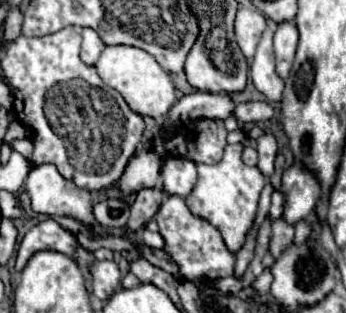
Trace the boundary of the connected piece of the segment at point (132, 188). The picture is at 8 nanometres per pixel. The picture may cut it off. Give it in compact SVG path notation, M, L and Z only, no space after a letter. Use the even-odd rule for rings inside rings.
M147 145L147 149L139 149L123 177L117 181L123 193L137 193L143 187L155 187L159 181L159 167L161 167L161 159L157 155L151 155L151 147Z

